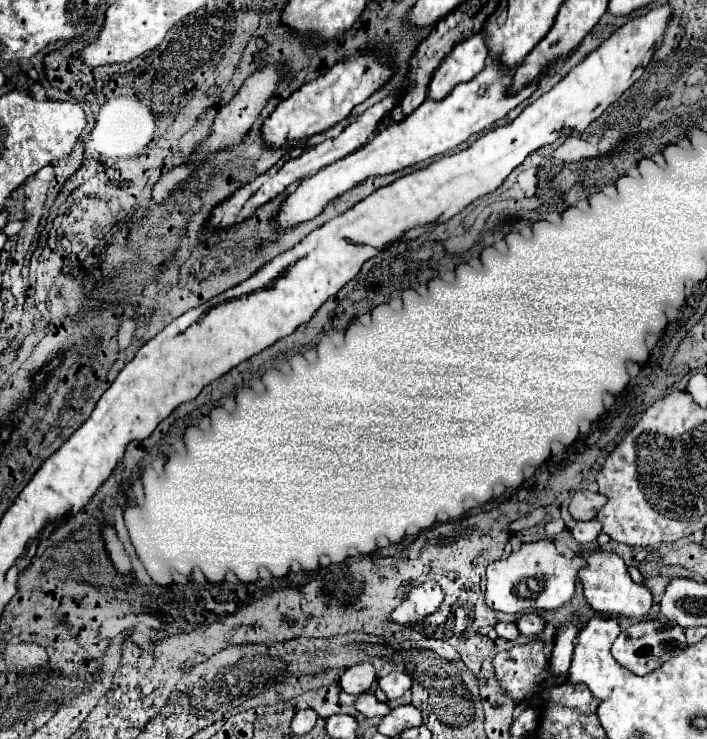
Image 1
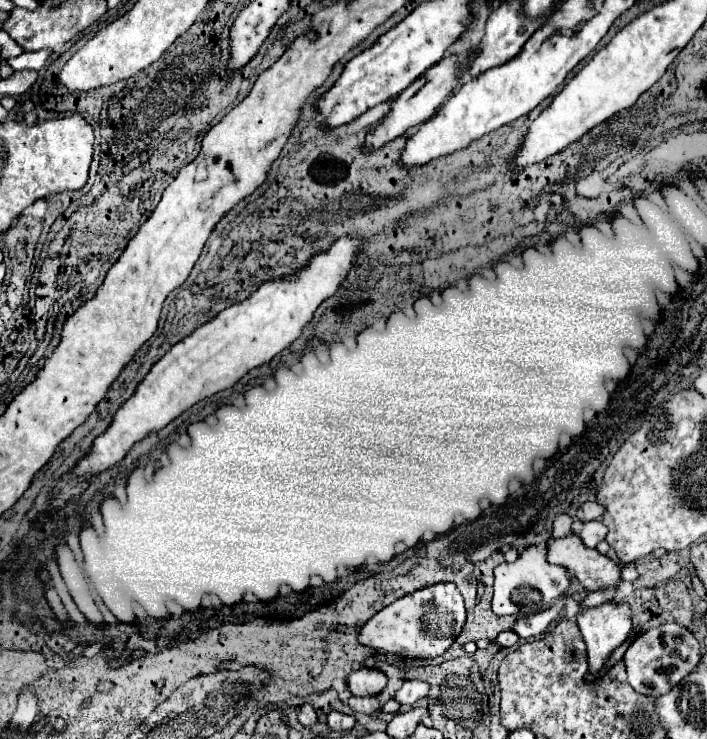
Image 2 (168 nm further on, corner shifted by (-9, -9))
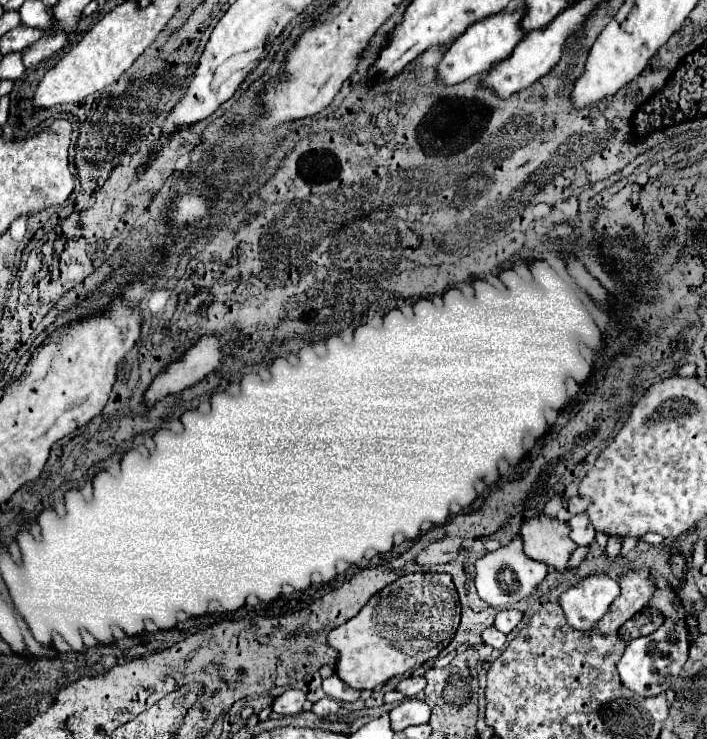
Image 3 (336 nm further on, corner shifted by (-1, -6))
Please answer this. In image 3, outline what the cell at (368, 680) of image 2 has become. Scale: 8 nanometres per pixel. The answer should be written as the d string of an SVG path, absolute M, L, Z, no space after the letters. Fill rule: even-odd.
M410 573L398 577L394 583L378 591L350 621L332 629L328 633L328 643L338 651L336 675L352 689L364 691L374 689L392 677L404 675L414 667L420 667L428 659L434 659L454 637L460 623L460 601L452 577L448 573ZM388 637L400 639L400 649L396 649Z

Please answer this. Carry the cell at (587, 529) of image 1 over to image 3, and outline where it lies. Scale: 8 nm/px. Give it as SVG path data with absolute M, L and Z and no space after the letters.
M578 513L578 515L574 515L570 521L570 527L572 527L572 531L570 531L570 537L572 537L572 541L576 543L576 545L590 545L592 541L594 541L594 529L592 529L592 523L588 521L588 515L586 513Z

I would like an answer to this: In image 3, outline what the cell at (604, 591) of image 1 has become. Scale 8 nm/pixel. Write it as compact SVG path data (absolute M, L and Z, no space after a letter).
M546 513L532 515L520 527L520 537L526 543L526 555L554 567L560 573L566 571L568 557L572 549L576 549L568 533L568 523L560 523L556 517Z

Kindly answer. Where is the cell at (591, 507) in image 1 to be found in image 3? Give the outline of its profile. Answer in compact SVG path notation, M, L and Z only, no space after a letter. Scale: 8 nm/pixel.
M576 495L576 497L568 499L568 511L570 511L572 515L576 515L576 513L584 513L588 505L590 505L588 497L580 497L580 495Z

